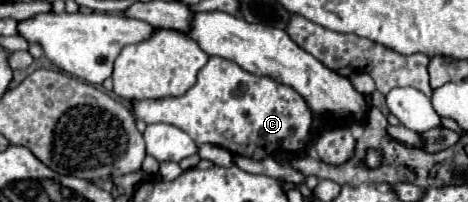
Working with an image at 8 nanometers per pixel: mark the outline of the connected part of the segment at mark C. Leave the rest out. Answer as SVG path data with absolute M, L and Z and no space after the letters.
M212 56L198 72L196 84L178 98L134 102L134 116L146 124L166 122L186 134L196 144L216 144L232 154L264 160L276 152L298 154L312 136L312 112L304 98L290 86L268 76L254 76L238 64Z

